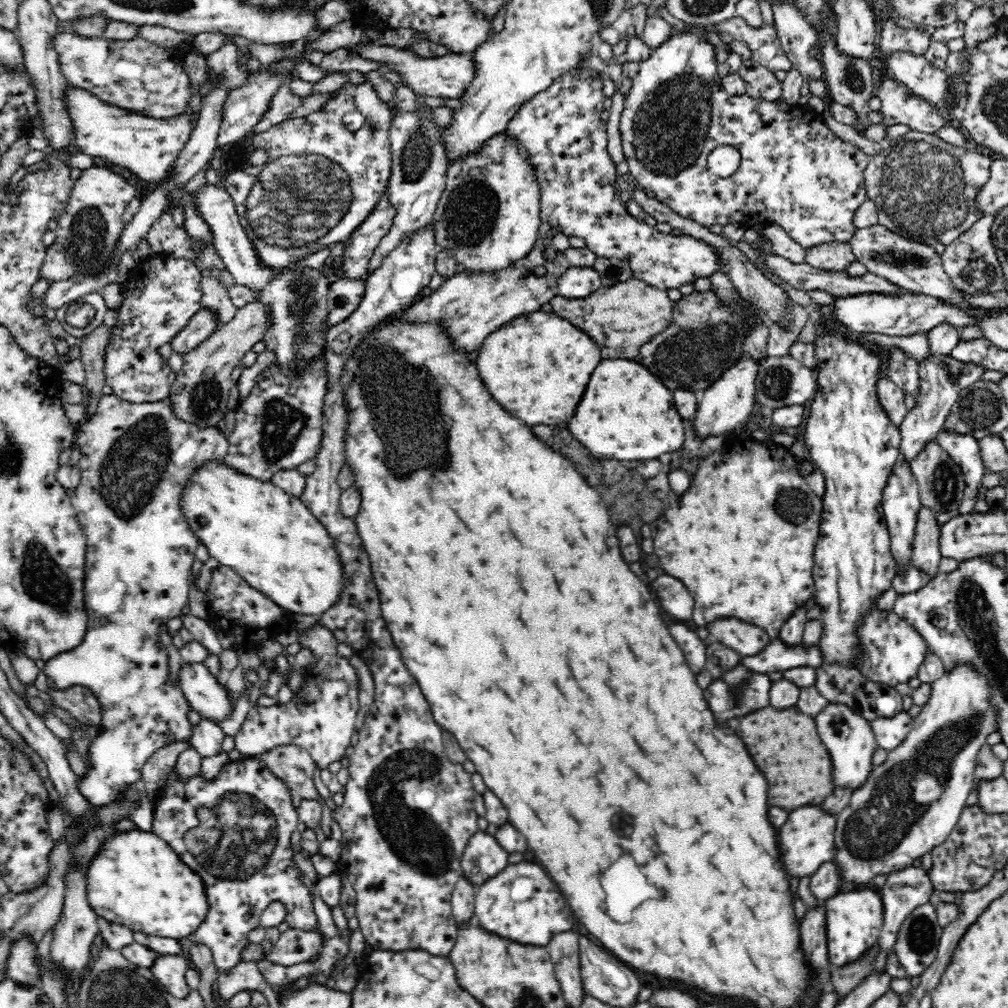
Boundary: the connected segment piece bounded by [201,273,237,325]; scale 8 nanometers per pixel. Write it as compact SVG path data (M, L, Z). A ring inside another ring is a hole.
M210 273L201 279L202 307L214 311L219 316L217 319L220 325L231 322L237 312L228 296L231 288L233 288L232 285L224 286L218 279L212 278Z

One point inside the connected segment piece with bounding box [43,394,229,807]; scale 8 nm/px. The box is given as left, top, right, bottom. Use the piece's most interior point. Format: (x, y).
(136, 458)

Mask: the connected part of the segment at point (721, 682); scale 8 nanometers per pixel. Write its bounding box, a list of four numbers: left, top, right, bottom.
[704,660,772,722]

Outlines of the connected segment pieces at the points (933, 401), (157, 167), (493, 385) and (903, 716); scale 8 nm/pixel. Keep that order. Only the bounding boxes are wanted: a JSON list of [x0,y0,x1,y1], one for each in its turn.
[[898,356,986,464],[65,85,195,185],[476,312,602,426],[870,711,913,751]]

